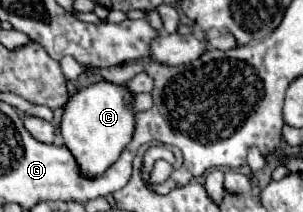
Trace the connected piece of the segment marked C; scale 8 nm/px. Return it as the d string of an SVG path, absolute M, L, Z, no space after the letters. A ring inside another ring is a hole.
M97 82L69 98L63 112L61 136L65 148L73 154L81 176L99 178L107 172L111 164L117 162L121 150L129 144L129 138L133 136L133 126L135 122L131 94L123 86L115 86L111 82Z

